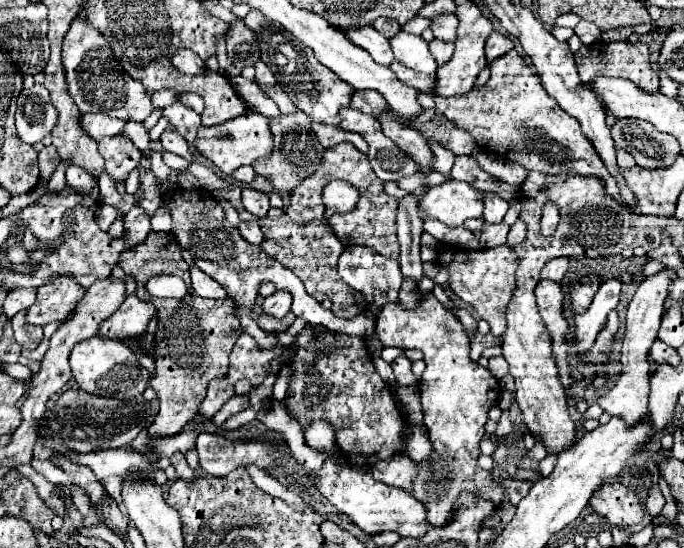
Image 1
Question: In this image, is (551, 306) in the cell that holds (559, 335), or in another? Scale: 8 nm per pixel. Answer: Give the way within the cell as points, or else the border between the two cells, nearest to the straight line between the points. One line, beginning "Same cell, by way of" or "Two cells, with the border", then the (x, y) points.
Same cell, by way of (558, 321)

